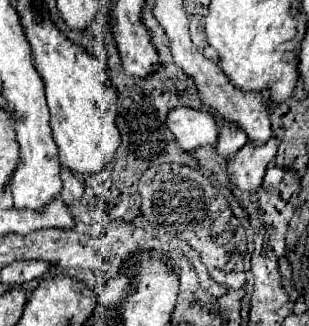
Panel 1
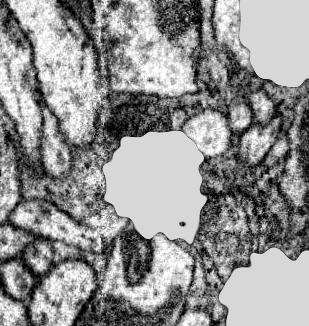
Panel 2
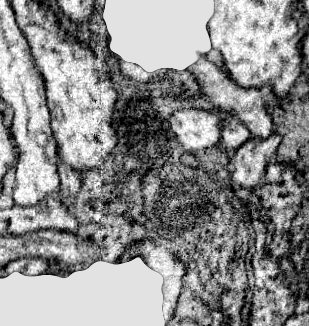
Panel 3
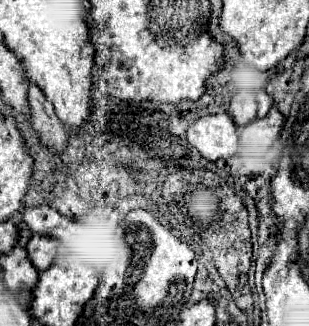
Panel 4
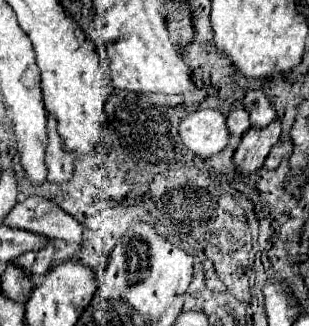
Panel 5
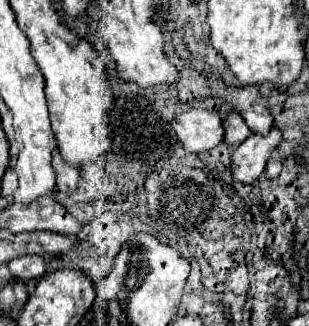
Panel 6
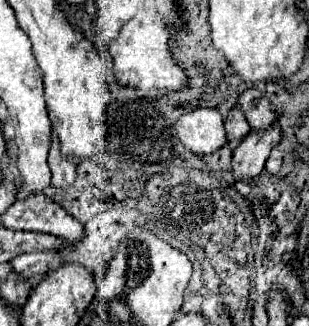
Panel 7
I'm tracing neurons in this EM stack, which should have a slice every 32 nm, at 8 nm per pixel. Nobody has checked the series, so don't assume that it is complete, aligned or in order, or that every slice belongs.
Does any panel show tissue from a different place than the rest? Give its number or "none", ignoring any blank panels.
none

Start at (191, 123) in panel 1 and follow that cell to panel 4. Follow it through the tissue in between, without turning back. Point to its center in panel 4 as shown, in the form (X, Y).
(216, 137)

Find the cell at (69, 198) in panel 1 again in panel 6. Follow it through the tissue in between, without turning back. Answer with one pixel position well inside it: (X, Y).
(68, 178)

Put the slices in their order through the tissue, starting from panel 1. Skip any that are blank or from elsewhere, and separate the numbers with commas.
1, 3, 6, 7, 5, 2, 4

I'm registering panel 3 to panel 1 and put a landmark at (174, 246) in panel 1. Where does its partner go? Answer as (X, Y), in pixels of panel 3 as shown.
(174, 246)

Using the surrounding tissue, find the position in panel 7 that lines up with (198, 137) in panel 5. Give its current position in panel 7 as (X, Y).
(198, 137)

